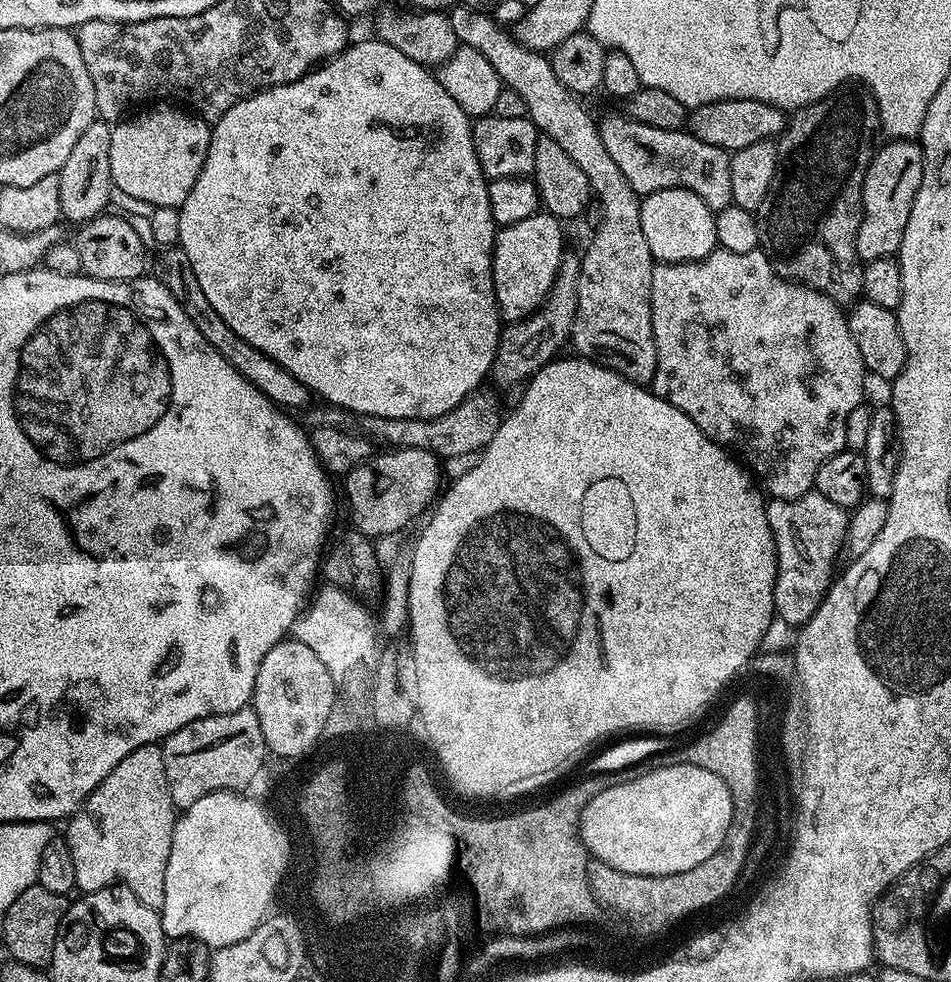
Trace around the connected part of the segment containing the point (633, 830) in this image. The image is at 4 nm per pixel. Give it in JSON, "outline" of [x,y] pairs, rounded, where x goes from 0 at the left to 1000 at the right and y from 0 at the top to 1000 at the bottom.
{"outline":[[[729,778],[682,781],[675,792],[626,810],[612,825],[610,855],[626,875],[658,890],[692,892],[723,887],[747,874],[759,862],[764,845],[772,838],[770,805],[755,788]]]}

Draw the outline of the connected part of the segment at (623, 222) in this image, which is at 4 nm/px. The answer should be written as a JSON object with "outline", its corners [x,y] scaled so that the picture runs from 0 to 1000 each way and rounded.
{"outline":[[[481,3],[479,7],[470,13],[470,18],[477,26],[481,42],[489,49],[503,51],[519,67],[527,87],[531,91],[539,90],[545,101],[551,105],[553,115],[565,135],[576,138],[616,177],[620,185],[626,203],[633,206],[633,230],[629,230],[623,237],[623,245],[618,254],[610,261],[610,282],[608,283],[608,320],[604,324],[604,336],[599,347],[600,353],[606,353],[611,364],[624,367],[635,375],[654,381],[659,387],[678,393],[685,392],[690,380],[690,349],[686,335],[686,313],[683,312],[683,283],[688,268],[683,259],[683,251],[679,251],[679,238],[675,238],[675,218],[673,206],[675,201],[658,185],[658,177],[650,173],[646,161],[637,154],[633,146],[631,127],[620,115],[614,111],[615,103],[599,93],[587,79],[580,70],[580,62],[571,52],[564,52],[547,45],[542,36],[533,27],[527,26],[514,13],[504,12],[491,8],[488,3]]]}

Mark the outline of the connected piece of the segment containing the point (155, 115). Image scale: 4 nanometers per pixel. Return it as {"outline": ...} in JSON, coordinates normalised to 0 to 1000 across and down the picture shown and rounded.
{"outline":[[[160,108],[119,125],[117,132],[116,177],[119,188],[162,212],[188,213],[196,202],[200,202],[208,177],[212,177],[223,140],[220,123],[189,108]]]}

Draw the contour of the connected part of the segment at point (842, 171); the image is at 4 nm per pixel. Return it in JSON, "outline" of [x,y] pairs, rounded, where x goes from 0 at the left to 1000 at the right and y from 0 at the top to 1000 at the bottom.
{"outline":[[[880,92],[873,98],[866,98],[860,104],[850,106],[846,110],[836,111],[828,123],[826,129],[818,140],[816,152],[818,153],[818,169],[812,182],[810,193],[801,206],[801,210],[795,213],[795,225],[797,226],[797,238],[799,239],[799,253],[808,260],[808,266],[812,268],[812,274],[824,285],[832,285],[838,289],[843,289],[848,293],[855,293],[857,297],[872,301],[884,312],[892,312],[897,309],[907,298],[906,279],[909,269],[905,266],[900,254],[900,243],[902,242],[902,230],[909,221],[909,207],[906,206],[906,188],[911,181],[911,173],[915,169],[917,160],[920,159],[923,150],[923,142],[927,131],[925,129],[925,113],[921,107],[921,101],[912,93],[892,94],[893,92]]]}

